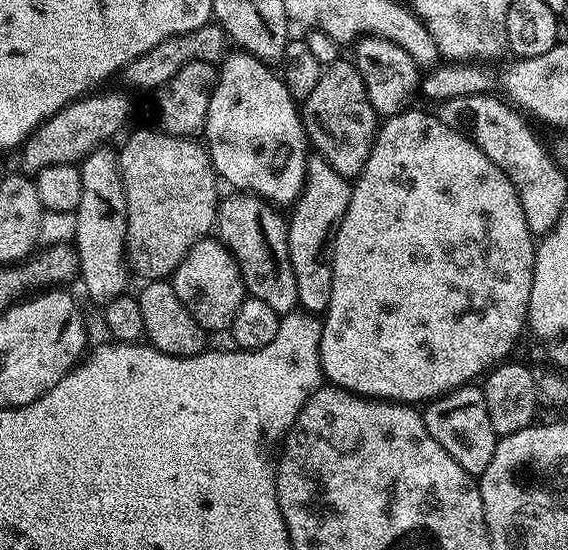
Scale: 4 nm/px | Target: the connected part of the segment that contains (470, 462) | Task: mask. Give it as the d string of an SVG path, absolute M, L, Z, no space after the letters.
M476 384L459 386L449 394L432 399L423 407L422 413L430 436L434 436L434 440L438 440L438 444L442 444L442 448L446 448L446 452L450 452L454 460L458 460L460 467L473 476L483 474L494 456L498 441L494 424L490 424L490 412L486 412L483 389Z

